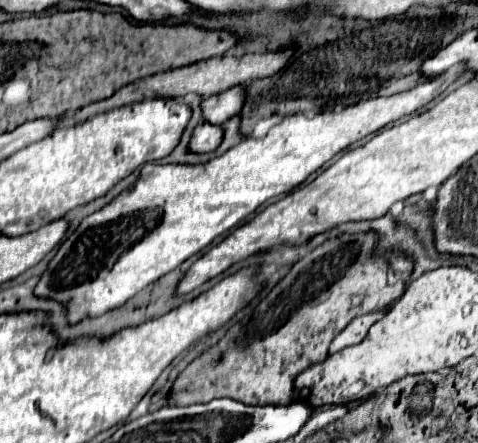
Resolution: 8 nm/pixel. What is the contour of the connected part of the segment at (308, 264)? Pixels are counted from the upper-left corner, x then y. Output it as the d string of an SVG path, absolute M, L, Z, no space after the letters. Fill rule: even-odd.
M344 234L336 240L328 240L302 260L256 304L256 308L242 320L234 322L222 340L194 358L174 380L170 388L170 402L176 406L190 406L198 402L210 402L212 398L234 398L248 406L266 404L290 404L296 398L294 378L312 364L326 360L330 342L356 318L384 308L402 296L404 284L412 274L412 260L400 252L370 256L376 244L376 234Z

